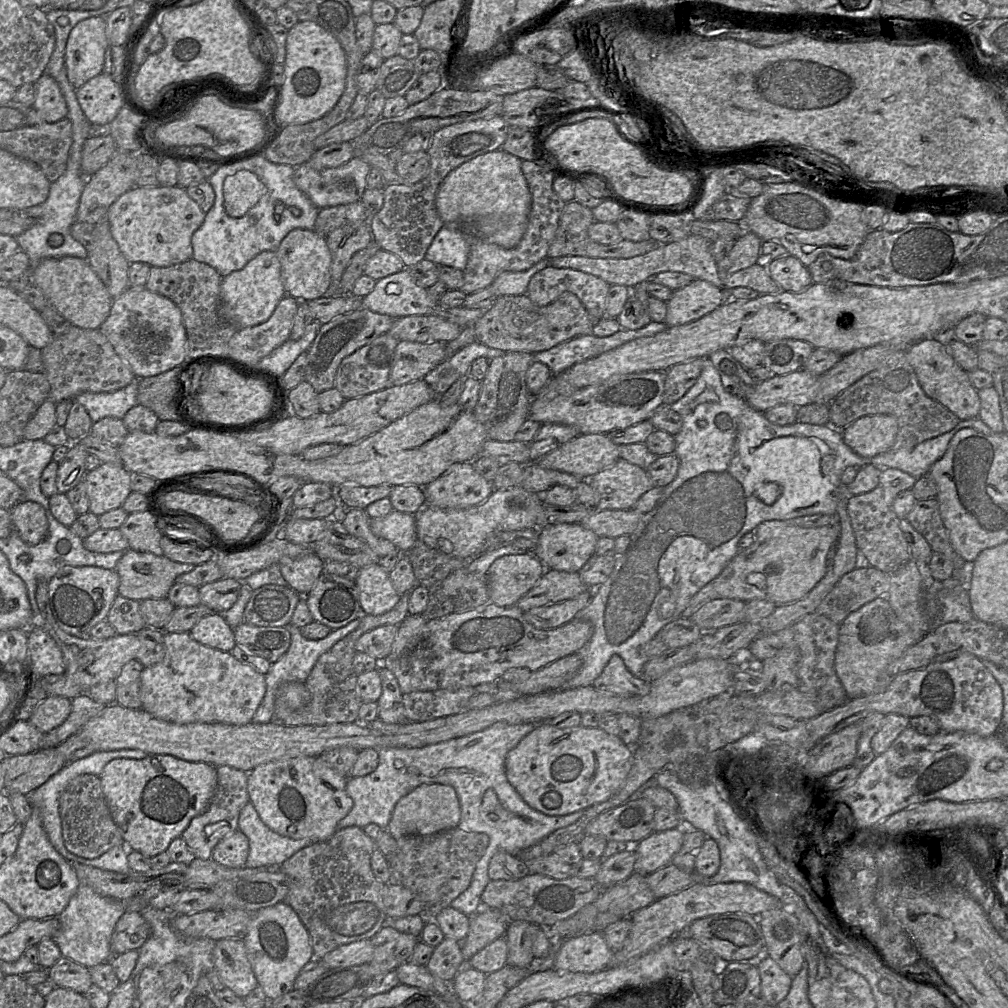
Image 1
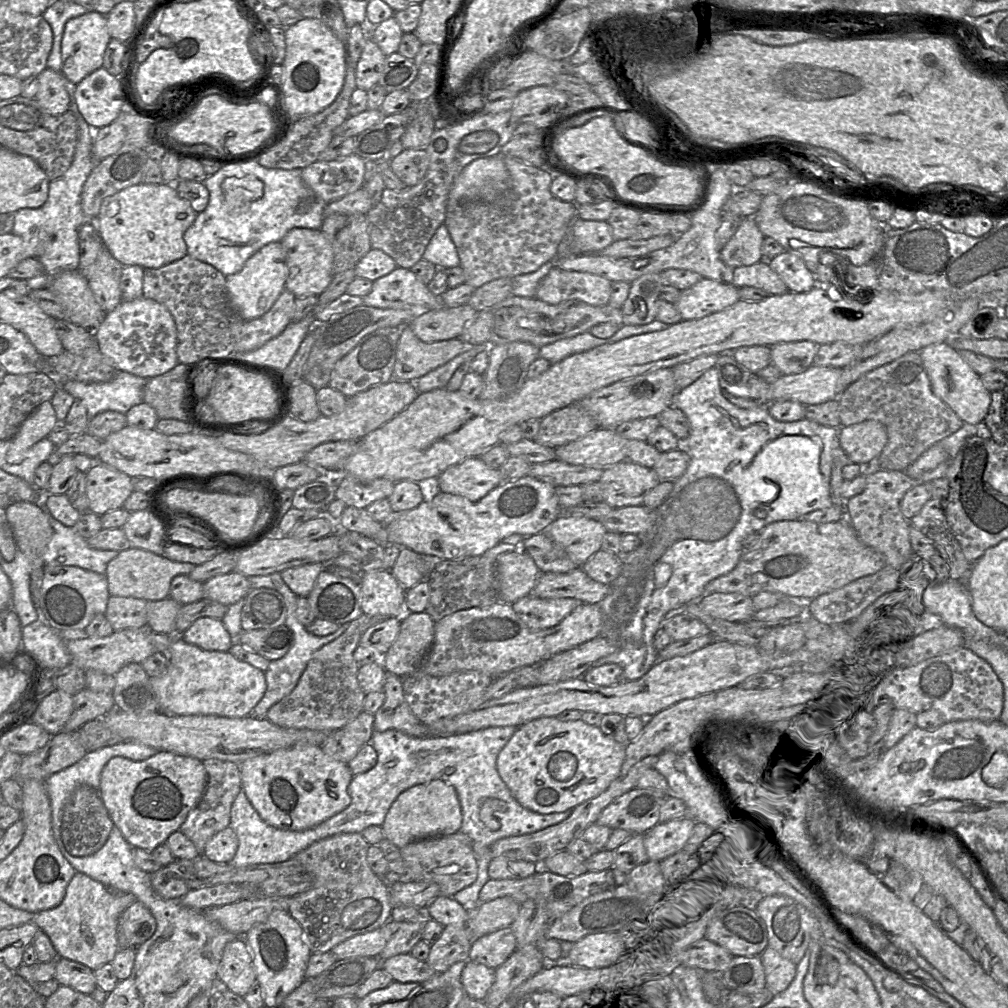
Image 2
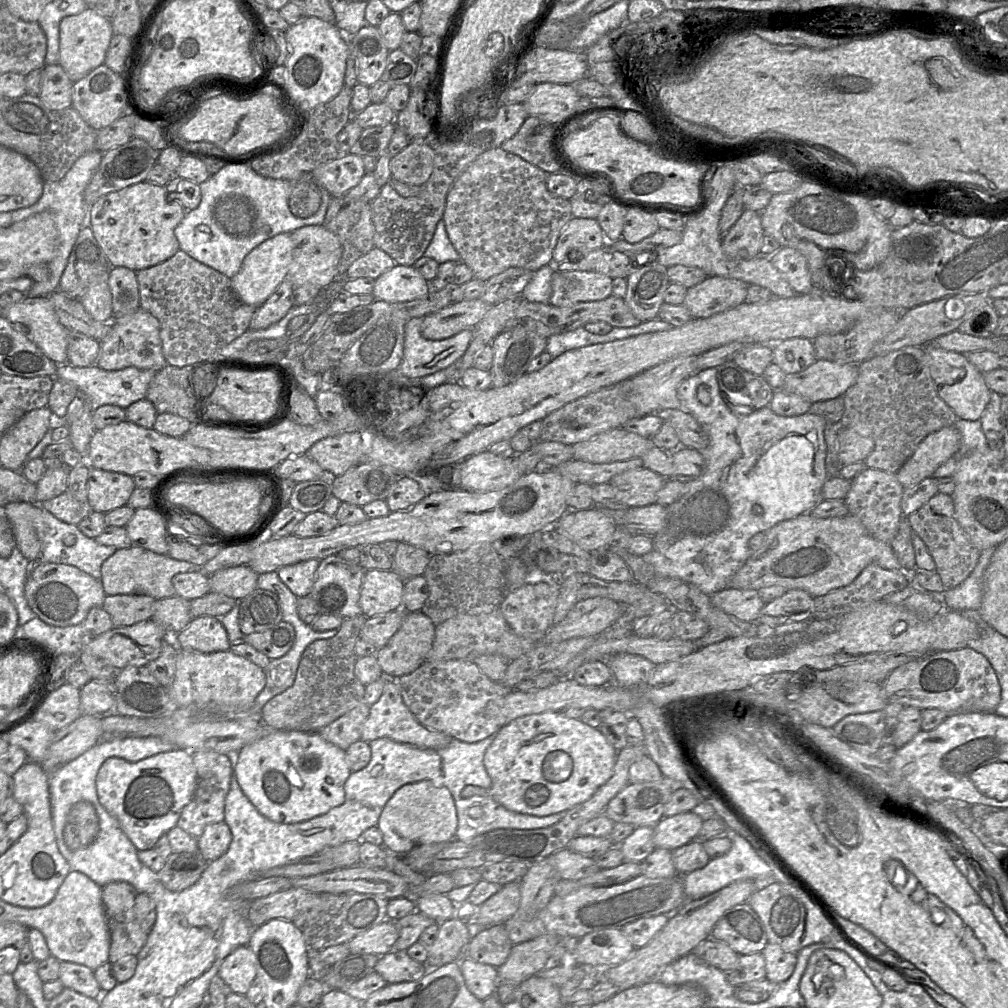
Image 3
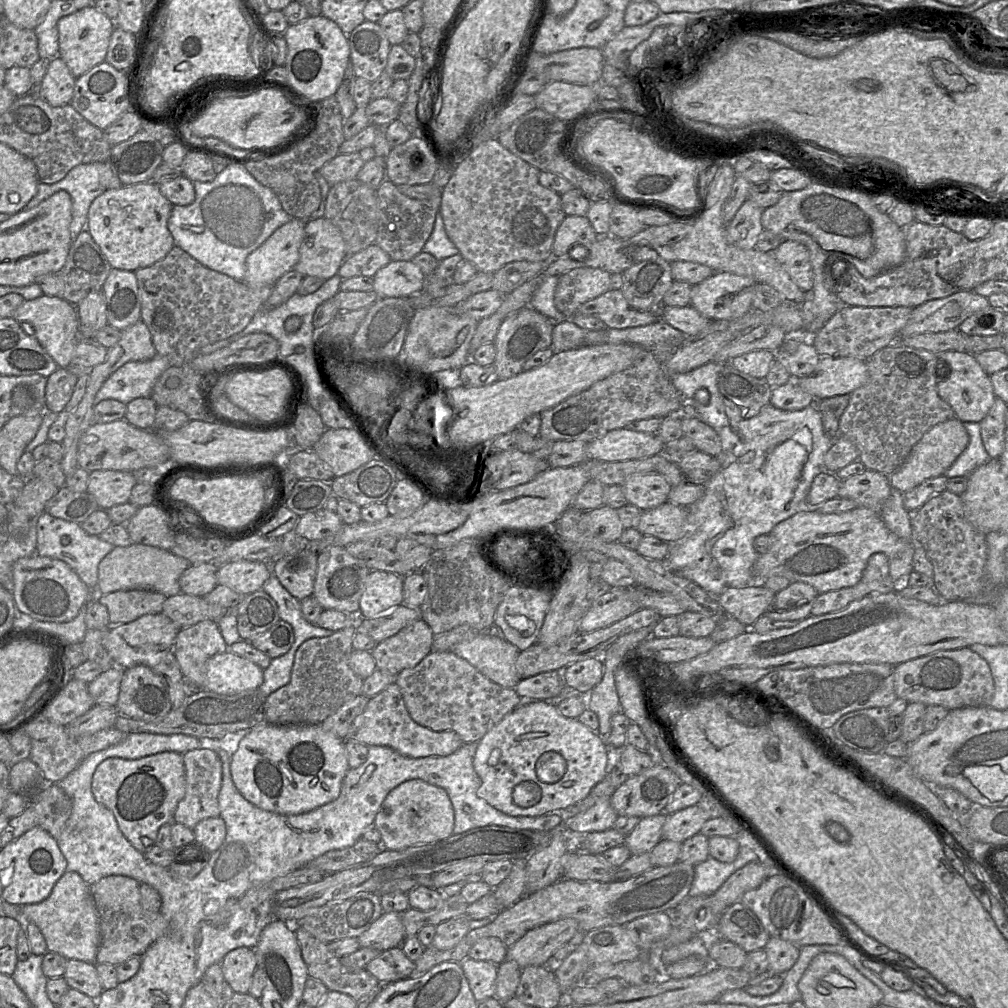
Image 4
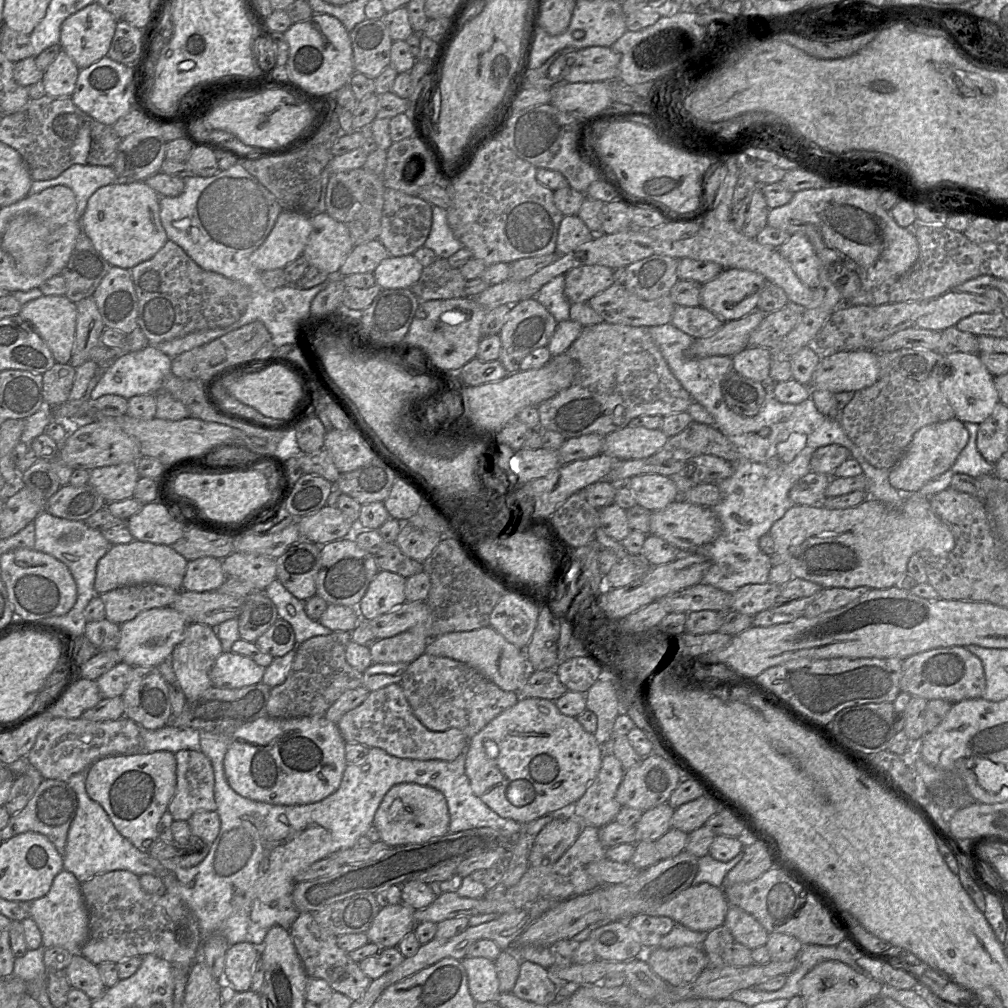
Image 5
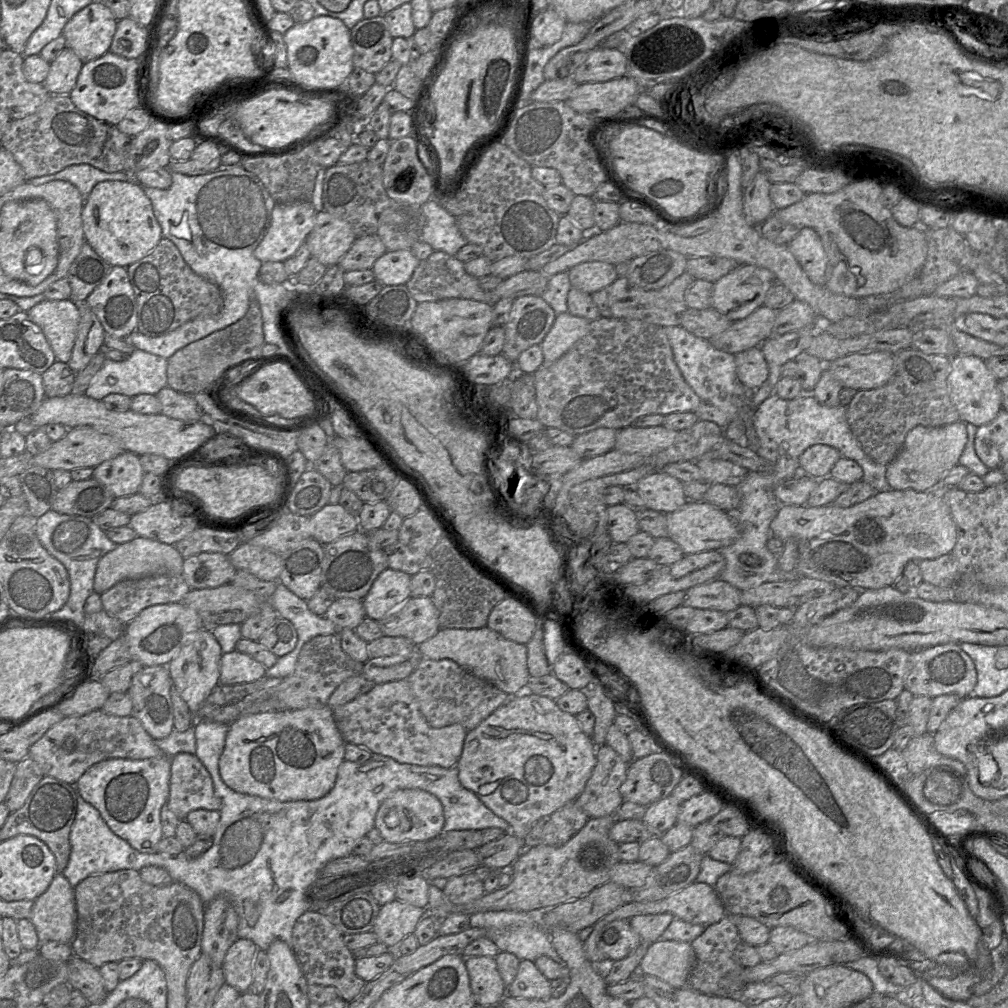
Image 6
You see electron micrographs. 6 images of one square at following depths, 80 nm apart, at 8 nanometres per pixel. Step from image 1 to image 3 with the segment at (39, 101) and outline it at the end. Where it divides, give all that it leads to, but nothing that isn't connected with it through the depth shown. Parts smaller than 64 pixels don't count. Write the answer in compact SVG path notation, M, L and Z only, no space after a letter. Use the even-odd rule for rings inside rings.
M59 63L45 65L39 97L50 110L69 108L72 106L73 85L74 82Z

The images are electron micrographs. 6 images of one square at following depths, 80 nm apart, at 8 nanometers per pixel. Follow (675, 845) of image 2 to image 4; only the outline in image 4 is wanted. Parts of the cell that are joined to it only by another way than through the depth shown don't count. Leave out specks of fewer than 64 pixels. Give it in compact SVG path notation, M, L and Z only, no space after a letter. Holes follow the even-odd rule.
M697 804L676 811L668 815L662 828L662 839L683 843L699 833L708 819L709 813Z

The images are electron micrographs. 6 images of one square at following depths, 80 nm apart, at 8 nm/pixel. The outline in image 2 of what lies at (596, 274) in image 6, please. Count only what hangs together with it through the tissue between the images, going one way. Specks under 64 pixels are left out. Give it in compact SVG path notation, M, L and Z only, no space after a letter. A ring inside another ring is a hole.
M555 266L540 281L535 298L550 305L579 300L599 307L609 304L611 289L612 282L602 276Z

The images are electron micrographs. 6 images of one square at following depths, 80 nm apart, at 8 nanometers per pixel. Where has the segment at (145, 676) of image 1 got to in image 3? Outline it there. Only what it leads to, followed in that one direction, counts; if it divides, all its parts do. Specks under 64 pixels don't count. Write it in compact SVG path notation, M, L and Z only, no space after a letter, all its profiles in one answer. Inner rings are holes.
M230 649L212 653L179 650L174 680L167 694L171 705L177 708L208 702L246 705L255 702L265 684L264 670Z

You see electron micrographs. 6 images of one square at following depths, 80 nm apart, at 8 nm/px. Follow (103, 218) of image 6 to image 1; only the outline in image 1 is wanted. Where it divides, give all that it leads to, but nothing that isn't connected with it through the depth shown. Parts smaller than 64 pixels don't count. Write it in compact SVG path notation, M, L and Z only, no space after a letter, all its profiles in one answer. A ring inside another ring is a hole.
M134 186L122 194L108 209L110 231L118 247L129 263L143 262L151 267L168 267L192 259L193 233L203 224L206 213L189 197L186 188L177 186Z

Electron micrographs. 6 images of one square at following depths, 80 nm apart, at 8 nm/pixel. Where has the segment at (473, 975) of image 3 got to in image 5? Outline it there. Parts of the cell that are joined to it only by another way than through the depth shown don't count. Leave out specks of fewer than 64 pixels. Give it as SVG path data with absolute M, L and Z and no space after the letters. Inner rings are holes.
M466 957L461 962L466 970L469 992L474 1001L498 1001L500 991L495 961L483 957Z

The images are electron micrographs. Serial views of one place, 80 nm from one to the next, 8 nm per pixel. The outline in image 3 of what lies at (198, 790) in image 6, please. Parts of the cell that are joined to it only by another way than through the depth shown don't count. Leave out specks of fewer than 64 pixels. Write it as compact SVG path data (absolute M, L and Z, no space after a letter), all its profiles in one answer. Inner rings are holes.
M195 751L192 759L197 771L197 785L191 801L182 809L177 826L196 840L208 824L224 822L225 799L233 777L233 767L226 755L214 751Z

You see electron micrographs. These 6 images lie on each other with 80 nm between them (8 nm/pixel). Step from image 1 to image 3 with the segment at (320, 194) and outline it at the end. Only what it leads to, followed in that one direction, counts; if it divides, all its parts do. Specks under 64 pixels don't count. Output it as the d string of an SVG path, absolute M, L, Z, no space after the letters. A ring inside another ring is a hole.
M350 153L323 163L312 171L313 178L332 197L344 196L360 182L364 174L362 157Z

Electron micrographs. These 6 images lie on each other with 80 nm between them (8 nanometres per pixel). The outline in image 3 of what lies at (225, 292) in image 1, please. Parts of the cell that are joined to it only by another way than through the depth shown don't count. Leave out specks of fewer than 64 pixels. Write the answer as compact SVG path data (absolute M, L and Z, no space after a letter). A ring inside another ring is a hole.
M280 233L269 238L249 252L239 272L231 278L232 289L238 298L252 307L259 307L287 277L292 261L293 241L291 233Z

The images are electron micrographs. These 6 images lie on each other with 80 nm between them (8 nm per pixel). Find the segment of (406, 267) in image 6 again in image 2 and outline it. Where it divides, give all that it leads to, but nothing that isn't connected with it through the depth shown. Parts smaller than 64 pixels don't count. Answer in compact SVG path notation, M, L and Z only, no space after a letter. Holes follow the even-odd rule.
M399 266L373 281L372 290L364 297L364 304L376 308L408 309L415 317L444 306L411 269Z

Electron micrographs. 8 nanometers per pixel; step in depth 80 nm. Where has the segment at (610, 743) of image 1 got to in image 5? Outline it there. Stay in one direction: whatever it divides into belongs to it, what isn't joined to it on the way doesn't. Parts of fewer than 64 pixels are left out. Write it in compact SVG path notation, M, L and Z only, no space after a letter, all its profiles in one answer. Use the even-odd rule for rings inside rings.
M520 697L515 705L503 711L469 739L466 749L465 772L469 778L473 793L491 810L502 818L512 819L519 823L529 823L560 808L575 804L597 777L603 755L604 750L598 744L594 734L587 732L575 717L562 714L554 701L543 698Z

